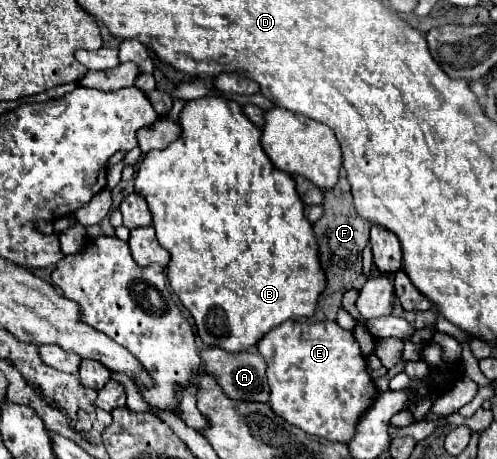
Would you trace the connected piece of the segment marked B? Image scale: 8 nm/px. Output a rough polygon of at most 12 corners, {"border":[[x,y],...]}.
{"border":[[220,96],[134,188],[208,346],[314,316],[294,178]]}

